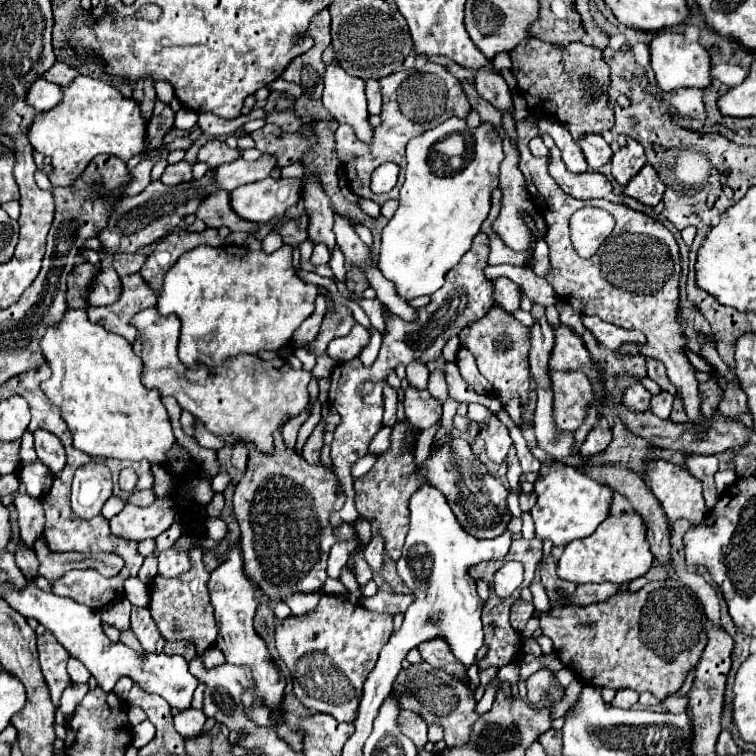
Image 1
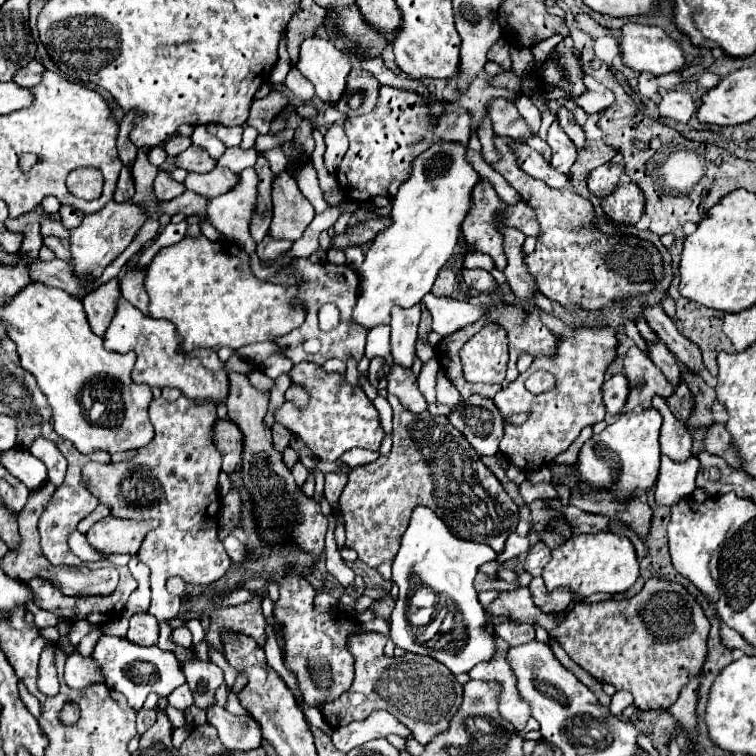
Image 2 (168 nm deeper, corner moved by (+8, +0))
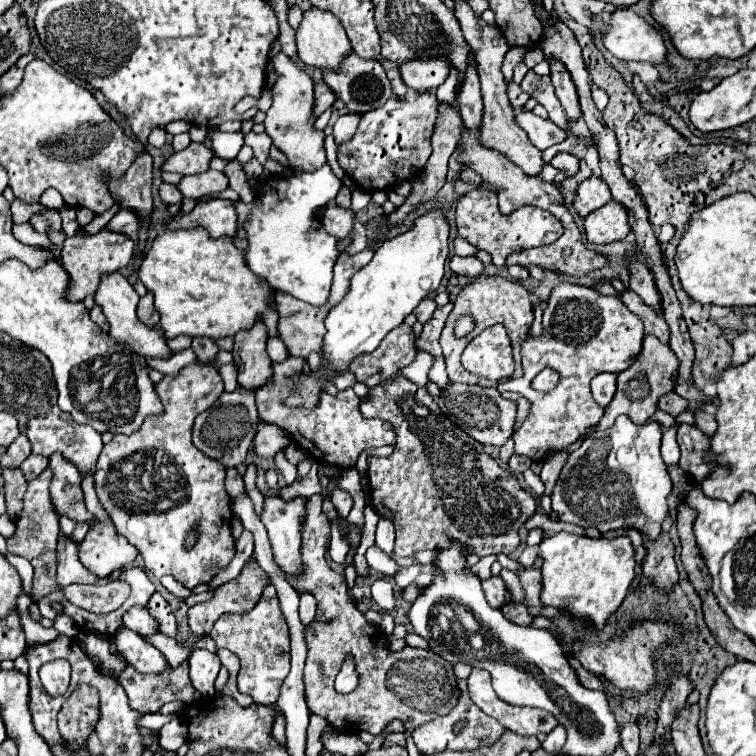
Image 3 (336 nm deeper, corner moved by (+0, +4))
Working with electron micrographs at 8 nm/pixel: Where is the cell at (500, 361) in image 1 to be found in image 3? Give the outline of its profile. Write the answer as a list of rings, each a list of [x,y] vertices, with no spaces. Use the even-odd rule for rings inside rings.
[[[501,324],[483,330],[469,342],[461,360],[465,370],[481,378],[501,380],[511,376],[513,356],[507,330]]]

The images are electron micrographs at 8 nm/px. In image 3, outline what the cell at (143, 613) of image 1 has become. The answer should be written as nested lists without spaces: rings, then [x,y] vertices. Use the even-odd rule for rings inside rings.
[[[133,606],[123,614],[123,624],[137,632],[139,636],[151,636],[155,634],[155,620],[151,614],[145,610],[145,606]]]

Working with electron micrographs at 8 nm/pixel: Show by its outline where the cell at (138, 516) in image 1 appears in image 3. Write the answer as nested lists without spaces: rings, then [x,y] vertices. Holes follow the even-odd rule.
[[[83,476],[81,488],[83,488],[83,494],[85,494],[87,510],[89,510],[91,514],[97,516],[99,524],[97,524],[95,528],[91,528],[89,534],[85,536],[85,540],[79,544],[79,560],[81,560],[81,564],[83,564],[91,574],[95,574],[95,576],[99,576],[99,578],[109,578],[111,572],[115,572],[115,570],[123,570],[125,566],[129,566],[129,564],[137,558],[139,552],[137,552],[137,548],[133,548],[123,536],[119,536],[119,534],[115,532],[113,524],[109,522],[105,510],[103,510],[101,504],[99,504],[97,494],[95,494],[95,488],[89,484],[89,480],[93,480],[93,476]]]

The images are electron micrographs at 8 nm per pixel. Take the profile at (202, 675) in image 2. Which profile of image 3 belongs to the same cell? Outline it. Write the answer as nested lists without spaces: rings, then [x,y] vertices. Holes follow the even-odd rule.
[[[195,650],[189,658],[189,666],[191,666],[191,682],[201,692],[201,696],[213,696],[215,694],[213,682],[221,668],[219,658],[207,650]]]

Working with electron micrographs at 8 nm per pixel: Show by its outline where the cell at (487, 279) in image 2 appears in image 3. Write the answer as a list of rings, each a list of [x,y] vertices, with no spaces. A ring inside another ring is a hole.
[[[455,254],[455,256],[451,256],[449,266],[457,276],[467,276],[467,278],[475,278],[475,276],[479,276],[483,272],[483,264],[475,256],[461,258],[461,256]]]

